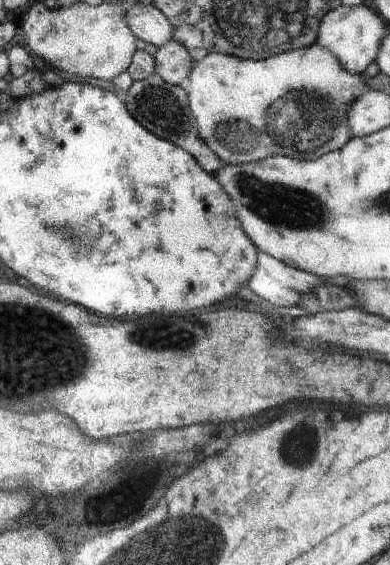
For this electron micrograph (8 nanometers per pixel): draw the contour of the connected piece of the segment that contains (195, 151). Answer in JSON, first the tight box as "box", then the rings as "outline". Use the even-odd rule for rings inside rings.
{"box":[125,73,225,175],"outline":[[[153,73],[149,78],[133,81],[128,90],[125,106],[131,116],[145,130],[186,150],[193,158],[196,158],[199,166],[202,166],[207,174],[213,175],[225,166],[225,163],[215,154],[214,150],[211,150],[211,147],[200,135],[195,115],[188,103],[188,94],[184,85],[169,84],[157,73]],[[151,86],[153,86],[153,92],[151,92]]]}

